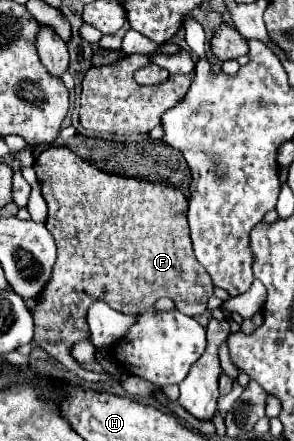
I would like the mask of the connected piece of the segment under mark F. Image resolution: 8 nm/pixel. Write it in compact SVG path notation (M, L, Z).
M50 147L42 151L34 163L34 171L42 185L42 197L48 203L46 229L52 233L58 247L58 259L52 269L52 277L36 301L32 313L36 323L34 343L50 357L60 361L66 369L74 371L80 379L94 383L96 375L82 369L80 363L70 355L70 347L76 341L90 337L86 309L92 301L106 301L112 309L130 315L144 313L144 309L162 297L172 299L176 309L188 317L198 317L206 311L206 295L208 299L212 297L214 285L206 269L192 253L192 241L188 237L186 223L188 199L176 187L104 173L74 155L68 147Z

